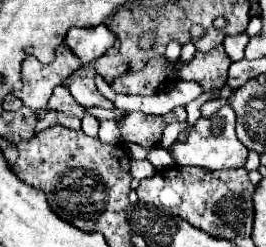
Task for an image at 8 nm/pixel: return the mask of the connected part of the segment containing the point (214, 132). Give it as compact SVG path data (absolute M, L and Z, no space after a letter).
M223 107L217 111L217 127L215 127L215 115L213 117L199 117L199 131L195 127L189 129L187 141L175 141L169 147L173 159L177 165L199 165L211 171L221 171L221 169L239 169L245 165L249 149L237 139L235 135L235 113L229 107Z

